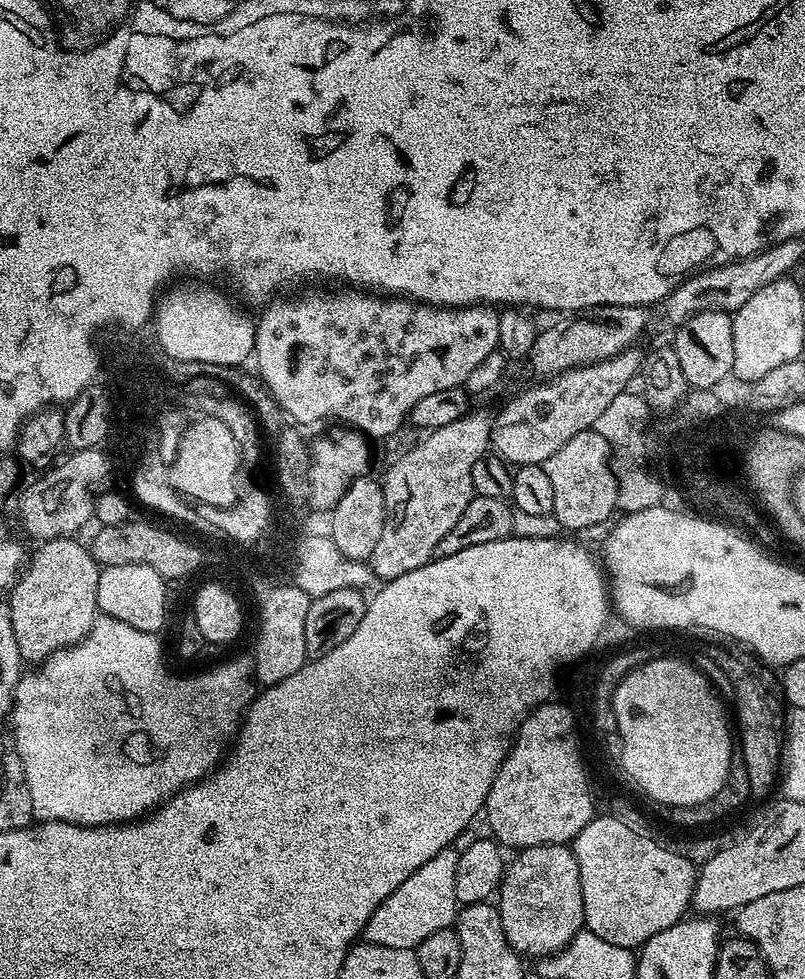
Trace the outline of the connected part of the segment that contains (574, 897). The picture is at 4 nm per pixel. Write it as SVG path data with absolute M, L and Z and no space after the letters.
M568 844L534 846L519 855L507 865L504 883L500 885L500 921L517 952L525 957L544 958L559 952L585 927L580 862Z

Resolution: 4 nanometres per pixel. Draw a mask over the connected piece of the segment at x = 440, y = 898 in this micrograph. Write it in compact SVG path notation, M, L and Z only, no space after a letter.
M445 850L422 867L390 898L380 904L380 909L372 915L372 920L364 930L362 936L369 945L381 944L387 948L415 949L430 934L434 934L443 928L453 927L458 916L458 901L456 898L456 878L460 866L460 857L455 851Z

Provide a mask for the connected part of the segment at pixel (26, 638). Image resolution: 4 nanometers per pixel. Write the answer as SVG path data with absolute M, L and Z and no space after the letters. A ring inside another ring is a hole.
M61 534L55 538L48 538L36 553L31 553L22 575L11 589L12 629L16 634L16 641L20 650L20 657L25 662L42 662L53 655L59 648L68 648L77 644L88 631L95 627L100 607L98 606L99 578L101 565L85 545L80 545L76 538L68 534Z

